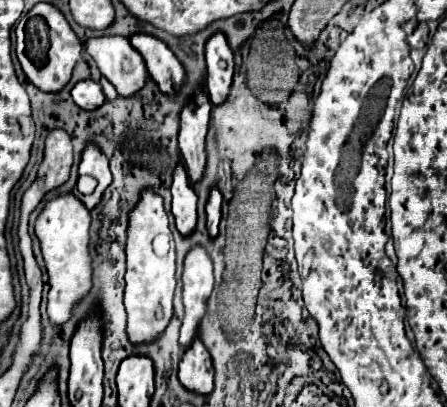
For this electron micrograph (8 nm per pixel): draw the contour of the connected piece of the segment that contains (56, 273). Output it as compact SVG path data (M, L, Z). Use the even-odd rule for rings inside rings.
M64 194L48 202L36 220L36 236L42 246L48 270L48 316L52 324L64 324L72 318L76 304L92 288L92 258L90 258L90 212L74 194Z

